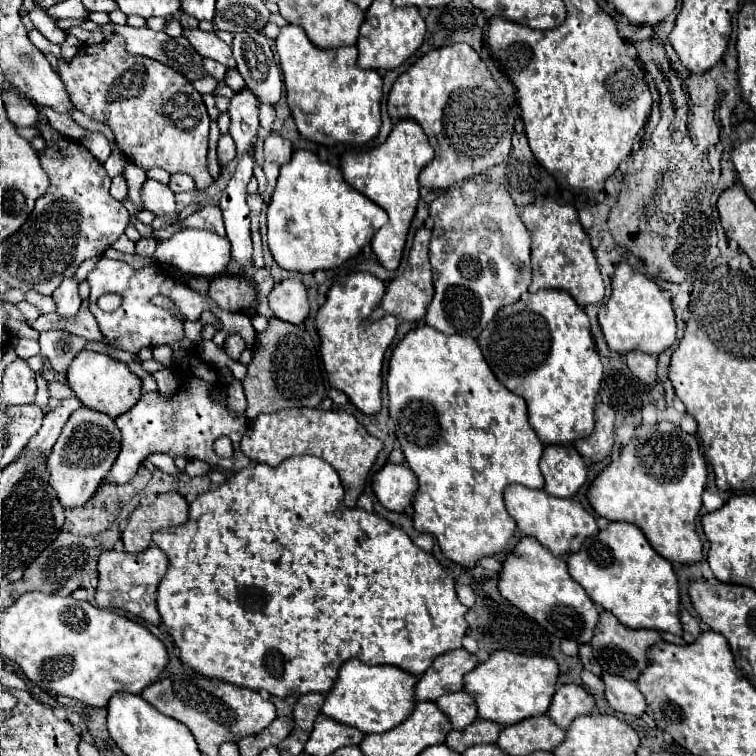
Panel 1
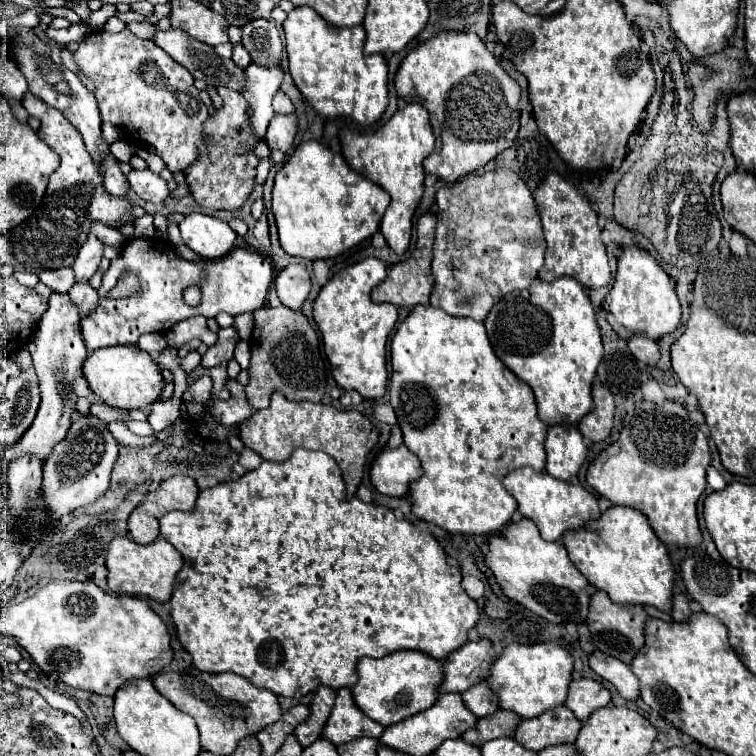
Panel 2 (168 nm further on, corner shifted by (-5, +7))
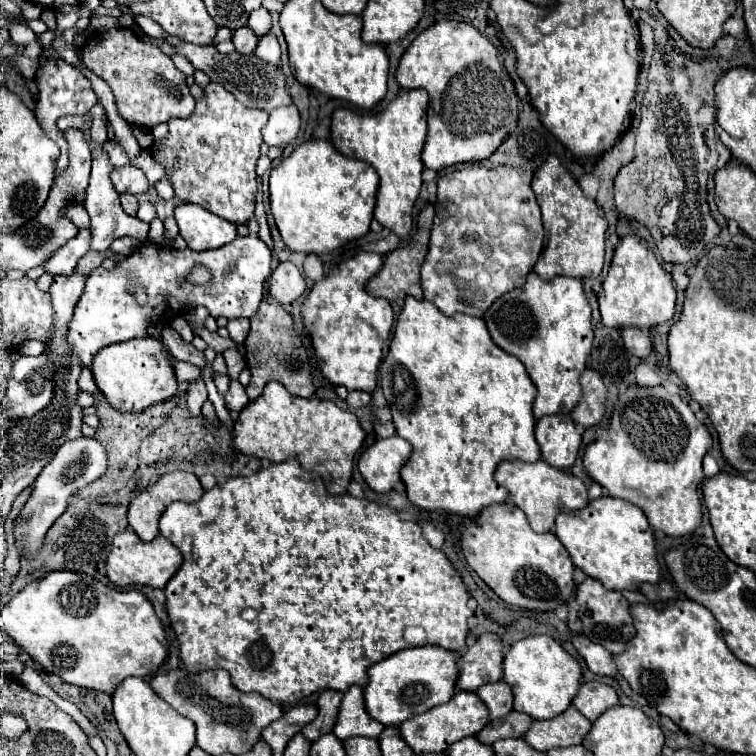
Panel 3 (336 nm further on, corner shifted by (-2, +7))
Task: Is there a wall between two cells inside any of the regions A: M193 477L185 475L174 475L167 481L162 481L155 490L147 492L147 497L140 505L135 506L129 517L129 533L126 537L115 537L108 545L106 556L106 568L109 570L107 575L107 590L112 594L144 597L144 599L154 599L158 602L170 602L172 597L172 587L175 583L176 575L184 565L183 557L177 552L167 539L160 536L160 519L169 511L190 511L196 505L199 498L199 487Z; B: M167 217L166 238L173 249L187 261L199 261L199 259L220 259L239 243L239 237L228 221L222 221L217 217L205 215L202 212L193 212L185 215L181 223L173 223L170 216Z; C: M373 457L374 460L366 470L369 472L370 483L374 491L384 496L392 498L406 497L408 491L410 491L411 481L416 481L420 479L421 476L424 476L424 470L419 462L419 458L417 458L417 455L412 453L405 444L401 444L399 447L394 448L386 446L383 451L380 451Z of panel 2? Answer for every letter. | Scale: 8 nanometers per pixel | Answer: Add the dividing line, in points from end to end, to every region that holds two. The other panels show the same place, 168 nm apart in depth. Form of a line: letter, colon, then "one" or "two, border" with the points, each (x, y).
A: two, border (159, 535), (154, 541), (144, 544), (128, 536)
B: two, border (178, 223), (179, 234), (184, 242), (201, 257)
C: one

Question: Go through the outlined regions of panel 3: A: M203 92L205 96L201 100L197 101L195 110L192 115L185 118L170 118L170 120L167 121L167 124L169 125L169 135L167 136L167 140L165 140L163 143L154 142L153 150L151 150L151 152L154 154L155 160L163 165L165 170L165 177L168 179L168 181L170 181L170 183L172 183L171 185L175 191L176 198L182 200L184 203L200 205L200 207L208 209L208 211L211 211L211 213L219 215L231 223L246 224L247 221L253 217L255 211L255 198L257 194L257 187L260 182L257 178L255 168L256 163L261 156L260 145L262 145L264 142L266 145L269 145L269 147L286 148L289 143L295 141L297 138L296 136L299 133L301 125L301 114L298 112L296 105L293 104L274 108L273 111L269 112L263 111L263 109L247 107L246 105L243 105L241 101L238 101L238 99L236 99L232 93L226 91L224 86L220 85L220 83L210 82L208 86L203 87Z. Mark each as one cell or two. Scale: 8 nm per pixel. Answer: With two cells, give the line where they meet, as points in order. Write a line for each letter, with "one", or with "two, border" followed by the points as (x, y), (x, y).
A: two, border (269, 112), (265, 124), (260, 129), (263, 141)

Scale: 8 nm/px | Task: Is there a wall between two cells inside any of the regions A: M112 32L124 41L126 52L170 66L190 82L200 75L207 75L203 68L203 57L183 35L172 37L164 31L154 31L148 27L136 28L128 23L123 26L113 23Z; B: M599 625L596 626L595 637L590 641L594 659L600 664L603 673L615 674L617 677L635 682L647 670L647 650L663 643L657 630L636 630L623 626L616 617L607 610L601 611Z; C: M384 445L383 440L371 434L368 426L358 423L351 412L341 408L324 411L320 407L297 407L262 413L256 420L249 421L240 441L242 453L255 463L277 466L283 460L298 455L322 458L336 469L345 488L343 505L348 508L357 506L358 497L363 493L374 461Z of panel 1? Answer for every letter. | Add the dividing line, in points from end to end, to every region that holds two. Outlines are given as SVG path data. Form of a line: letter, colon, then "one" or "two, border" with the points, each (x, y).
A: one
B: one
C: one

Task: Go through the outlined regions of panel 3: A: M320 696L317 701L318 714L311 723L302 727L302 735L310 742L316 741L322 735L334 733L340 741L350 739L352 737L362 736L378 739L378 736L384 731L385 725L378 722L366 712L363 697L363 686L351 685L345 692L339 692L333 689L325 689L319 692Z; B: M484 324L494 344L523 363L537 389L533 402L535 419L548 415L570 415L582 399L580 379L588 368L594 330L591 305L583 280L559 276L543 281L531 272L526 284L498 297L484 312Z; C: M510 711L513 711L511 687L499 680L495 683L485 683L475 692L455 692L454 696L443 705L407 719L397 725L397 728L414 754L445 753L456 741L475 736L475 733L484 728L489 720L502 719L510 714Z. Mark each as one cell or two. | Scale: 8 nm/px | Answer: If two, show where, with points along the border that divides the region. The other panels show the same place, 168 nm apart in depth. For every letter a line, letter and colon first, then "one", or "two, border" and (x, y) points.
A: two, border (343, 692), (337, 712), (331, 731)
B: one
C: two, border (475, 692), (487, 708), (489, 719)

